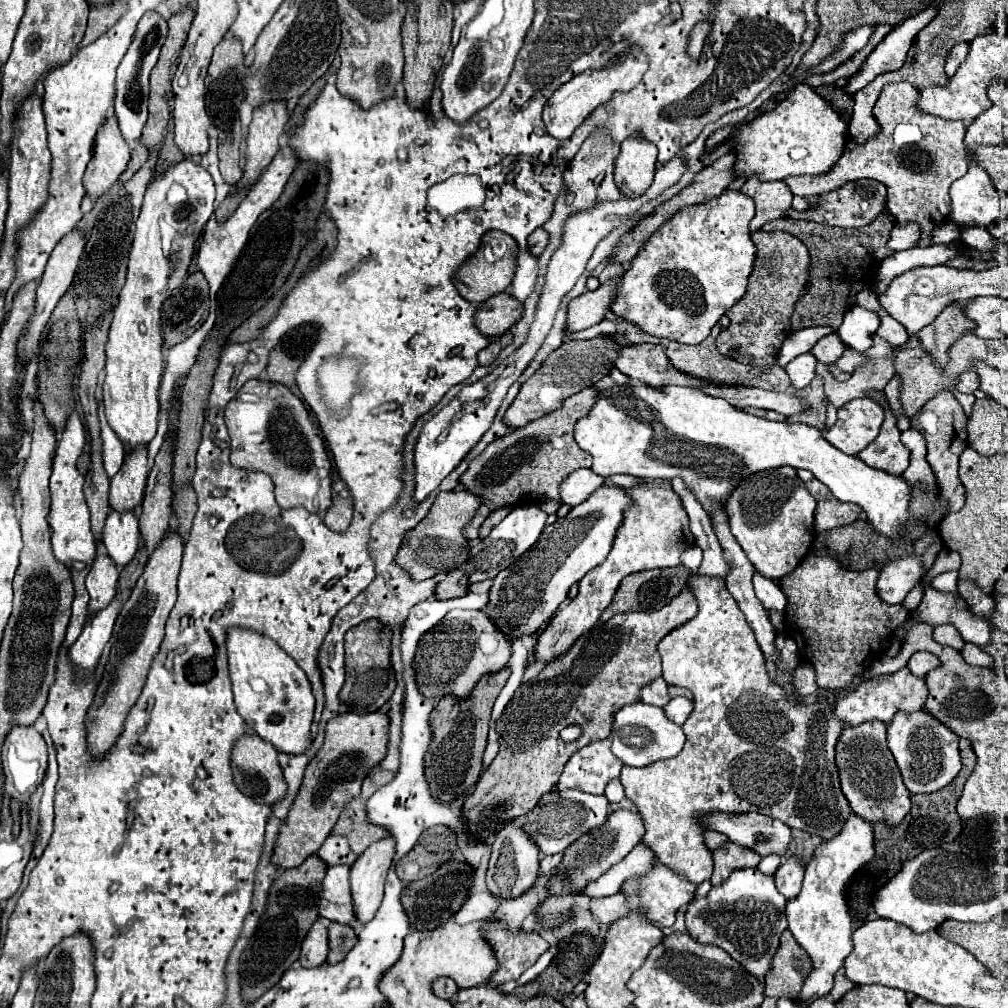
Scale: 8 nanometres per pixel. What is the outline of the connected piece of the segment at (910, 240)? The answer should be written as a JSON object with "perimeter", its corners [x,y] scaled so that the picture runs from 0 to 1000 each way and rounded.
{"perimeter":[[[898,222],[898,224],[888,224],[884,228],[884,236],[882,236],[882,244],[886,248],[902,248],[908,246],[910,240],[914,236],[914,226],[912,222]]]}

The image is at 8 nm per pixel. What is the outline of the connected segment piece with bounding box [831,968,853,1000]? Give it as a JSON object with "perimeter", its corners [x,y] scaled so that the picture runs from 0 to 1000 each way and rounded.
{"perimeter":[[[834,960],[830,966],[828,966],[828,978],[826,978],[826,982],[824,982],[824,986],[826,986],[826,990],[828,992],[832,992],[838,984],[842,984],[846,980],[846,976],[842,976],[842,972],[838,970],[838,962]]]}

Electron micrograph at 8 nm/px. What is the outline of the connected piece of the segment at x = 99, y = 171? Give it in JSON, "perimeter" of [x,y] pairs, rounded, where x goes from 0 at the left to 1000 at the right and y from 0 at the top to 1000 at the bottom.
{"perimeter":[[[110,113],[96,131],[92,157],[82,177],[86,194],[96,196],[104,192],[112,185],[112,181],[120,175],[120,171],[126,167],[128,155],[130,149],[122,139],[120,129],[116,127],[116,117]]]}

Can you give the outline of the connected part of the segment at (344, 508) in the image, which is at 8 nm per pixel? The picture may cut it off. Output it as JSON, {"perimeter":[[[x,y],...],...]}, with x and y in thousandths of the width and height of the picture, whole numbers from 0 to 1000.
{"perimeter":[[[330,470],[330,494],[328,494],[328,502],[322,508],[322,522],[330,528],[338,528],[346,522],[350,514],[350,504],[348,504],[348,490],[346,484],[338,478],[338,474],[334,470]]]}

